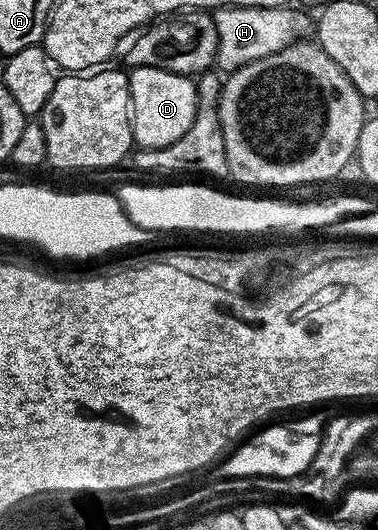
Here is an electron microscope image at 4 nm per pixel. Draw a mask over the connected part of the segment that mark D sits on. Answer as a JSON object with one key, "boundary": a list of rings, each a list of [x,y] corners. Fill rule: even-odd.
{"boundary":[[[135,67],[129,77],[129,120],[133,130],[133,141],[138,148],[154,151],[169,147],[187,129],[197,116],[197,85],[190,76],[171,73],[158,67]]]}

